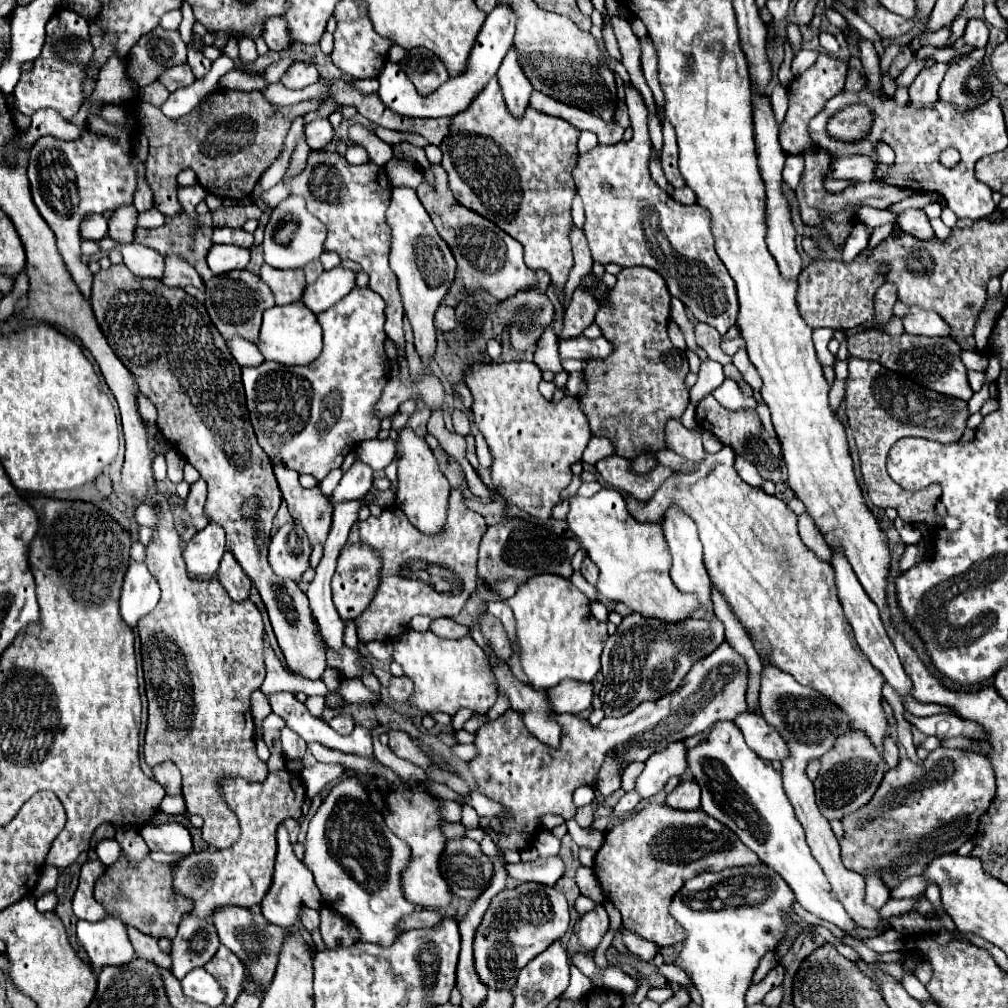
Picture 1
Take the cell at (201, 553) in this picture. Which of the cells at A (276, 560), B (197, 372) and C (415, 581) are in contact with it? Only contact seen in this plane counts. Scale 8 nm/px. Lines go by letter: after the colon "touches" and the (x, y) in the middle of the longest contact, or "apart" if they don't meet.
A: apart
B: touches (223, 530)
C: apart

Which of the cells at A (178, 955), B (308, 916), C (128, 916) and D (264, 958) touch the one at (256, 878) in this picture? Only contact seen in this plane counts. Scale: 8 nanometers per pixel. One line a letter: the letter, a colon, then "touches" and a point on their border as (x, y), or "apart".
A: touches (198, 918)
B: apart
C: touches (179, 894)
D: touches (230, 905)

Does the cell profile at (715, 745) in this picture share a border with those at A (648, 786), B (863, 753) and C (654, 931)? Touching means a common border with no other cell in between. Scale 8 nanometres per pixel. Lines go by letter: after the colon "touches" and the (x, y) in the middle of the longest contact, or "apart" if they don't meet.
A: touches (685, 759)
B: apart
C: touches (734, 833)

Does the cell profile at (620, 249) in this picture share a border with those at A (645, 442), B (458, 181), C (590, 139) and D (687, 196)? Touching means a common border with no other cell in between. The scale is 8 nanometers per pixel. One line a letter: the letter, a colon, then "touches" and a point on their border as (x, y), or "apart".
A: touches (654, 271)
B: touches (572, 174)
C: touches (589, 149)
D: touches (682, 203)

